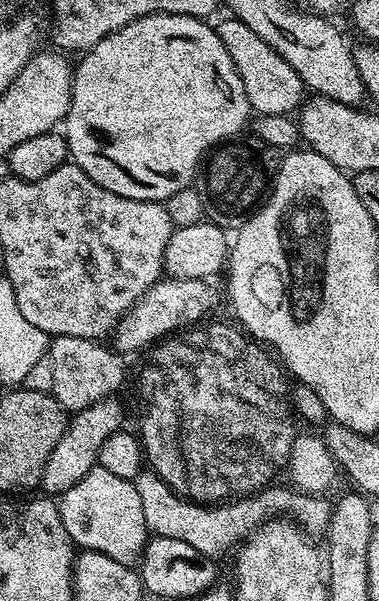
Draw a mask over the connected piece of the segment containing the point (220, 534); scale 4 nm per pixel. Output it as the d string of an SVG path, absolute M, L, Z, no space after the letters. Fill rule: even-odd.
M144 470L133 481L137 494L141 494L141 511L145 513L147 531L152 537L180 539L195 547L204 556L215 558L227 544L238 545L246 541L252 531L264 520L276 514L290 514L304 529L326 529L329 523L329 504L314 495L302 495L288 487L270 487L234 502L218 506L204 506L194 500L185 500L170 488L156 472ZM292 512L292 513L291 513ZM239 540L239 541L238 541Z

